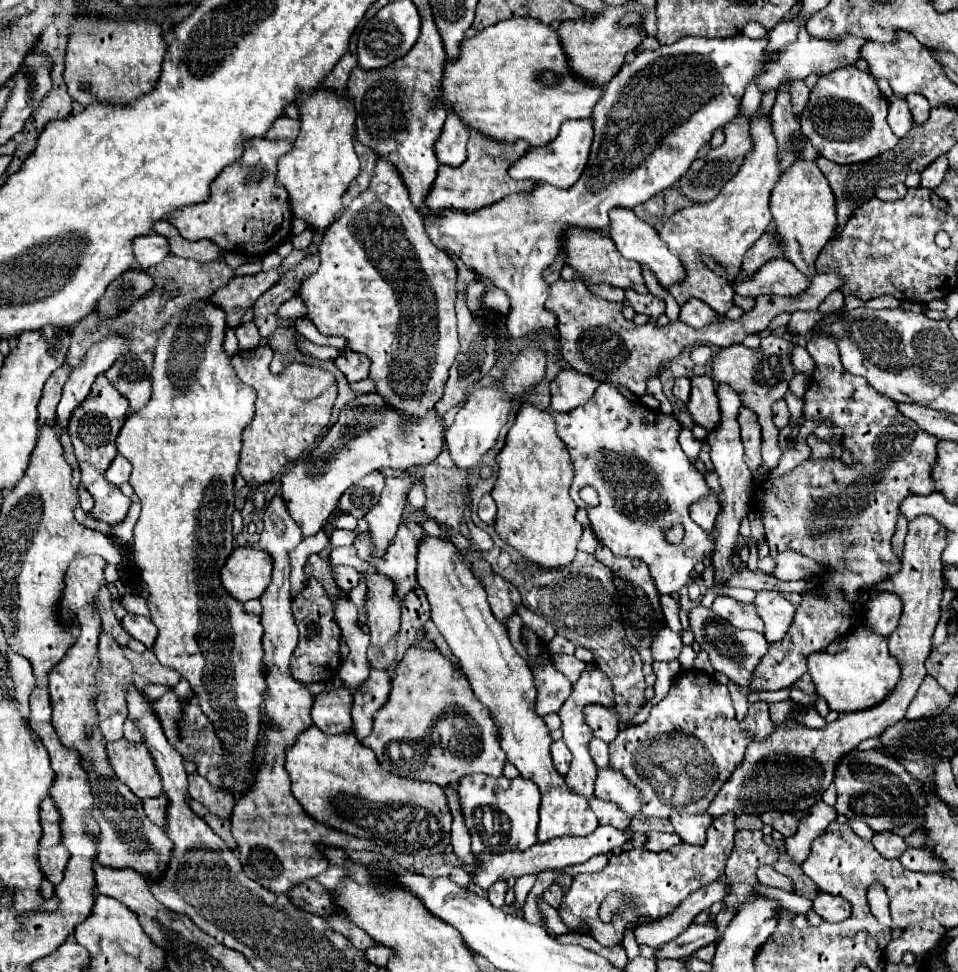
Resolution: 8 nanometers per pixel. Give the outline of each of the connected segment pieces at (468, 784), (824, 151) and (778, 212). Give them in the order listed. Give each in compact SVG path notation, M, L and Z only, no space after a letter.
M469 775L459 781L459 797L465 815L465 823L471 829L471 849L475 853L503 853L511 849L529 849L537 843L537 823L539 823L539 789L523 779L507 777L487 777L487 775Z
M843 67L819 77L807 107L799 115L799 123L819 155L835 163L861 163L889 151L899 141L885 121L887 107L885 95L869 73L857 67Z
M795 161L777 181L771 193L771 215L775 219L777 233L783 241L783 257L791 261L801 273L813 277L815 259L833 237L837 215L835 215L835 195L827 185L827 179L815 165L815 161Z

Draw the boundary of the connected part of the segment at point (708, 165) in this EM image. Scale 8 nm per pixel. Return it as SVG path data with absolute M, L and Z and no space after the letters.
M769 91L769 93L763 97L761 109L759 109L757 113L753 113L751 117L737 117L737 119L733 119L731 123L727 123L725 129L723 129L723 131L725 131L725 143L723 143L721 147L717 147L717 149L711 149L705 159L697 159L697 161L691 165L691 169L685 173L685 177L677 183L679 189L683 191L683 195L685 195L691 203L711 201L711 199L725 187L725 183L739 171L739 167L741 167L743 161L745 161L745 155L753 149L749 125L751 125L751 121L753 121L755 117L759 117L759 115L769 117L769 113L771 113L771 109L773 109L773 103L775 103L775 97L777 97L775 91Z

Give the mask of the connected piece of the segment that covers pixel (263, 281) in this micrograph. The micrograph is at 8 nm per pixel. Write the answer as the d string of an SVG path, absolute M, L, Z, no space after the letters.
M273 267L271 271L261 271L251 277L233 277L229 285L215 291L211 301L215 301L223 311L227 313L227 325L231 329L237 329L241 325L241 317L247 309L253 307L253 303L271 289L281 277L285 275L285 269Z

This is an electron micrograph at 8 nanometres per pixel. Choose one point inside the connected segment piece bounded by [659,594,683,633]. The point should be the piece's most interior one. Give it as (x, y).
(670, 607)

